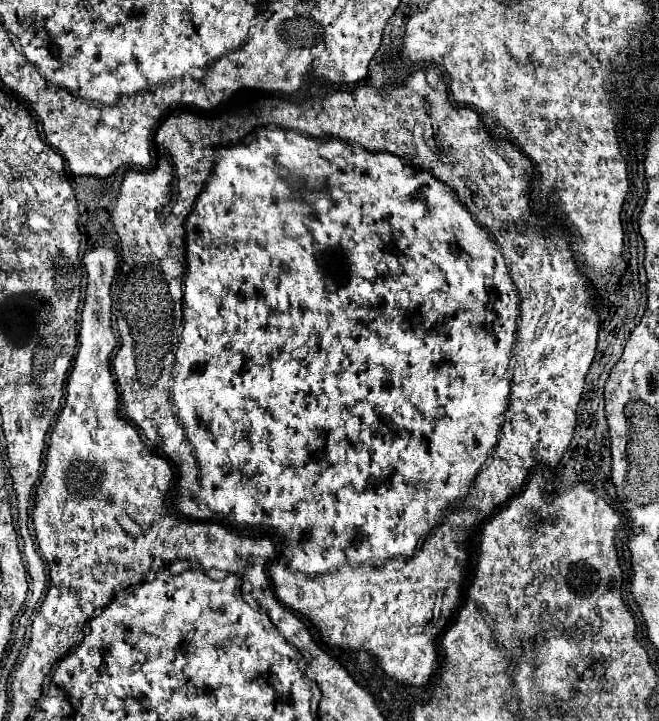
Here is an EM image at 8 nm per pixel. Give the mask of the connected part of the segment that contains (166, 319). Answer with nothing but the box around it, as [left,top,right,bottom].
[112,67,598,687]

